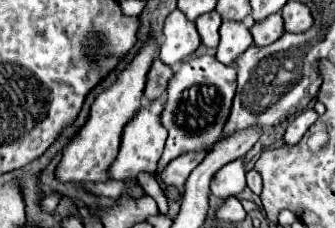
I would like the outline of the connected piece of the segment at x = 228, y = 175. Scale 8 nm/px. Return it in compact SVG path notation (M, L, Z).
M234 160L230 164L226 164L224 168L220 168L216 172L216 176L212 178L210 184L210 192L216 198L228 198L228 196L236 196L246 188L244 182L244 164L242 160Z

